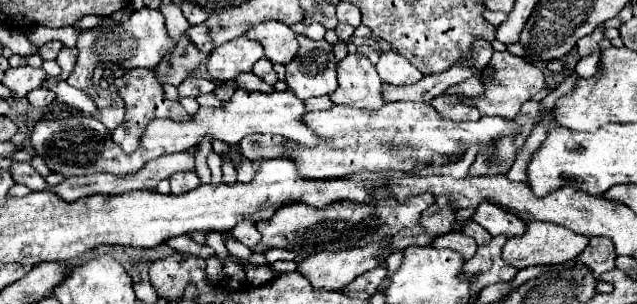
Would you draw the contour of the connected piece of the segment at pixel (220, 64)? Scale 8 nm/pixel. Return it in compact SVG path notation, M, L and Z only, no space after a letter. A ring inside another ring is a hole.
M239 36L213 48L207 60L207 72L213 80L233 80L241 72L251 72L259 58L263 58L261 44Z

